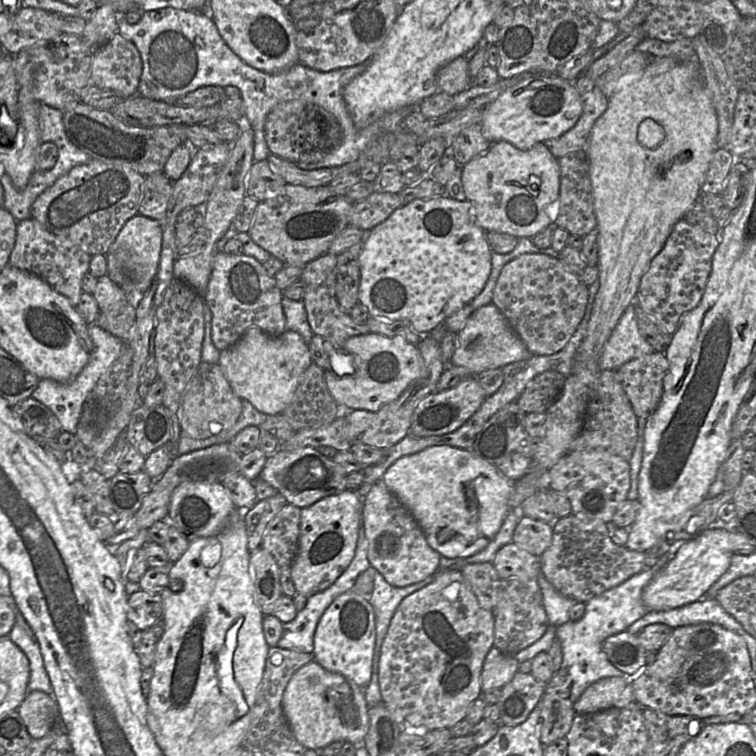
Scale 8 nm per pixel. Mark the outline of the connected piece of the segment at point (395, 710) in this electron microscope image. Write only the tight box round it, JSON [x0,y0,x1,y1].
[378,569,494,733]

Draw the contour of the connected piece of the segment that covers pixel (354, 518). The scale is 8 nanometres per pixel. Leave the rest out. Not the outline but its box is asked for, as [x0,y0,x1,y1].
[291,489,362,598]

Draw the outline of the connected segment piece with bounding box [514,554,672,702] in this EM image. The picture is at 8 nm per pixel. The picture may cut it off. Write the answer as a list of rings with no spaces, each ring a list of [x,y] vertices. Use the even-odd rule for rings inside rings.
[[[664,554],[653,566],[647,567],[618,586],[592,598],[585,603],[585,613],[580,620],[569,620],[561,626],[549,625],[539,640],[514,655],[519,663],[532,661],[538,653],[547,652],[555,639],[560,642],[563,654],[562,664],[545,685],[544,694],[557,694],[561,698],[570,698],[572,702],[575,702],[588,686],[600,679],[626,677],[608,660],[602,649],[603,641],[609,636],[627,631],[632,623],[648,611],[642,601],[642,591],[671,558],[672,555]]]

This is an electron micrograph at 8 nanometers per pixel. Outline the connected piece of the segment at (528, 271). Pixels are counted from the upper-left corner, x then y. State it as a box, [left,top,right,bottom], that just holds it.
[491,253,589,356]

